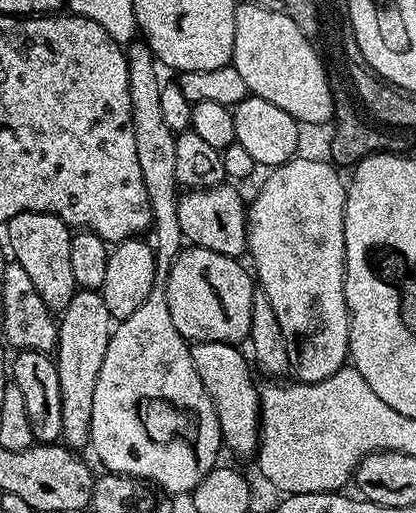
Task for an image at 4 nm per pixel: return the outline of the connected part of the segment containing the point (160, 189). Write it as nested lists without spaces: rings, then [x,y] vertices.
[[[144,42],[131,43],[126,50],[127,61],[129,64],[129,98],[132,101],[132,122],[133,134],[135,135],[136,154],[139,159],[141,177],[144,179],[145,190],[148,193],[149,205],[152,208],[153,218],[151,220],[152,242],[155,246],[154,255],[154,278],[152,290],[148,294],[148,298],[144,302],[144,306],[140,306],[140,310],[134,311],[130,317],[121,321],[110,334],[108,342],[108,354],[104,354],[104,363],[100,366],[100,378],[96,378],[96,394],[92,397],[92,418],[90,419],[90,443],[89,447],[94,448],[94,452],[98,455],[98,460],[103,464],[103,469],[106,472],[119,472],[125,476],[136,476],[139,480],[149,482],[153,487],[161,490],[166,494],[175,494],[174,492],[193,493],[194,487],[200,483],[211,470],[219,463],[218,451],[223,451],[222,431],[220,430],[220,422],[216,418],[216,410],[212,398],[208,394],[208,390],[204,390],[204,382],[200,382],[200,374],[196,374],[196,366],[192,366],[192,354],[190,353],[190,344],[180,334],[180,330],[176,330],[176,326],[172,326],[172,314],[168,314],[167,296],[167,280],[168,274],[171,273],[172,262],[178,256],[184,247],[184,237],[180,230],[180,222],[177,217],[178,197],[180,195],[179,183],[176,178],[176,134],[170,127],[165,125],[164,117],[160,107],[160,88],[162,85],[161,79],[158,80],[158,70],[153,52]]]

